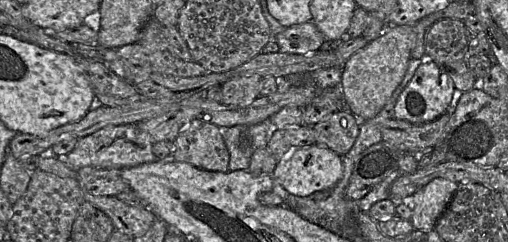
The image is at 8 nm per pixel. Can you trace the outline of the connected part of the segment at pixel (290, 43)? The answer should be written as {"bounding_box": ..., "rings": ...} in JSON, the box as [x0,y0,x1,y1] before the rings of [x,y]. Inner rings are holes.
{"bounding_box":[275,22,326,55],"rings":[[[313,22],[287,27],[275,38],[280,51],[307,55],[320,50],[326,43],[324,35]]]}

